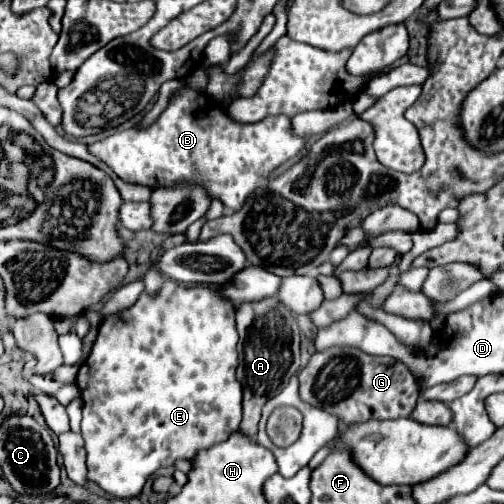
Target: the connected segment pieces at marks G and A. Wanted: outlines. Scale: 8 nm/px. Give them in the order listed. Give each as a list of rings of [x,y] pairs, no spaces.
[[[354,346],[326,348],[322,352],[314,352],[304,370],[298,374],[298,380],[300,398],[338,416],[340,424],[372,418],[408,418],[420,394],[414,376],[404,364],[398,364],[398,360],[390,356],[370,356]]]
[[[276,296],[244,302],[236,308],[236,324],[238,324],[238,372],[236,378],[244,390],[244,420],[240,430],[248,436],[256,436],[258,422],[262,418],[262,408],[268,400],[272,400],[282,388],[288,384],[290,376],[300,368],[300,330],[292,316],[292,312],[278,302]]]

